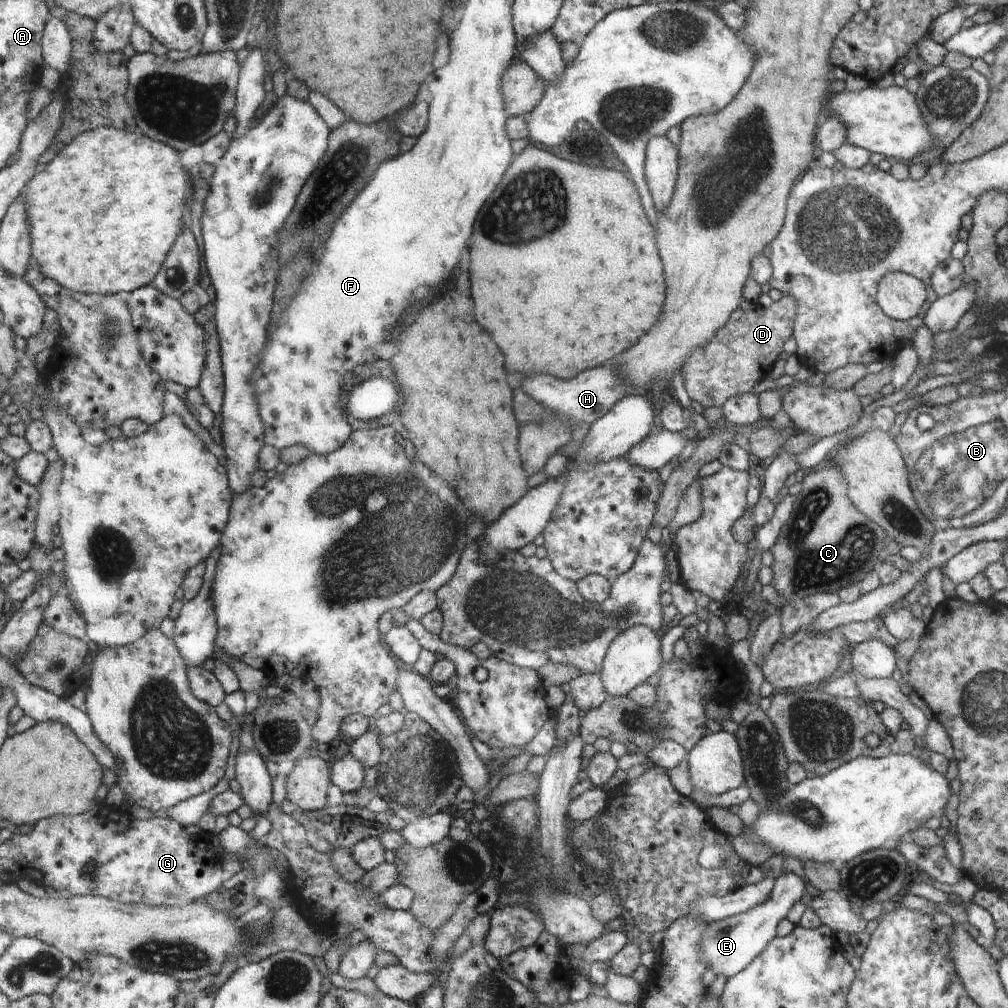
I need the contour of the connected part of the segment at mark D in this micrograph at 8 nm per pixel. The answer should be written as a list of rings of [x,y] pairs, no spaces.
[[[783,294],[780,300],[773,301],[767,308],[760,303],[742,299],[742,304],[731,314],[727,324],[710,341],[696,348],[684,362],[684,386],[690,400],[707,409],[722,406],[730,396],[752,393],[752,388],[762,378],[769,378],[772,366],[784,348],[784,342],[792,336],[795,316],[796,301],[790,294]]]

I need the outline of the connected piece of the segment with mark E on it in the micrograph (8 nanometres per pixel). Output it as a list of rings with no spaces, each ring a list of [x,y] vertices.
[[[792,872],[784,873],[777,879],[764,904],[758,904],[748,912],[717,921],[709,921],[708,930],[703,932],[701,941],[704,962],[708,962],[708,969],[714,970],[718,976],[724,974],[726,978],[746,969],[774,940],[780,920],[787,918],[790,908],[802,899],[806,890],[805,884],[806,881],[802,877]]]

